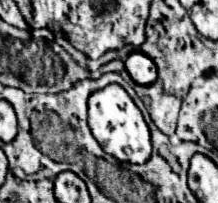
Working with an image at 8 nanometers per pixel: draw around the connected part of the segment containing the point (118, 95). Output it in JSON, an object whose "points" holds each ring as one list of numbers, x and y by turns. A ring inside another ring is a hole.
{"points":[[108,85,90,95,88,125,100,147,122,163,146,163,152,153,150,129,132,97,120,85]]}

